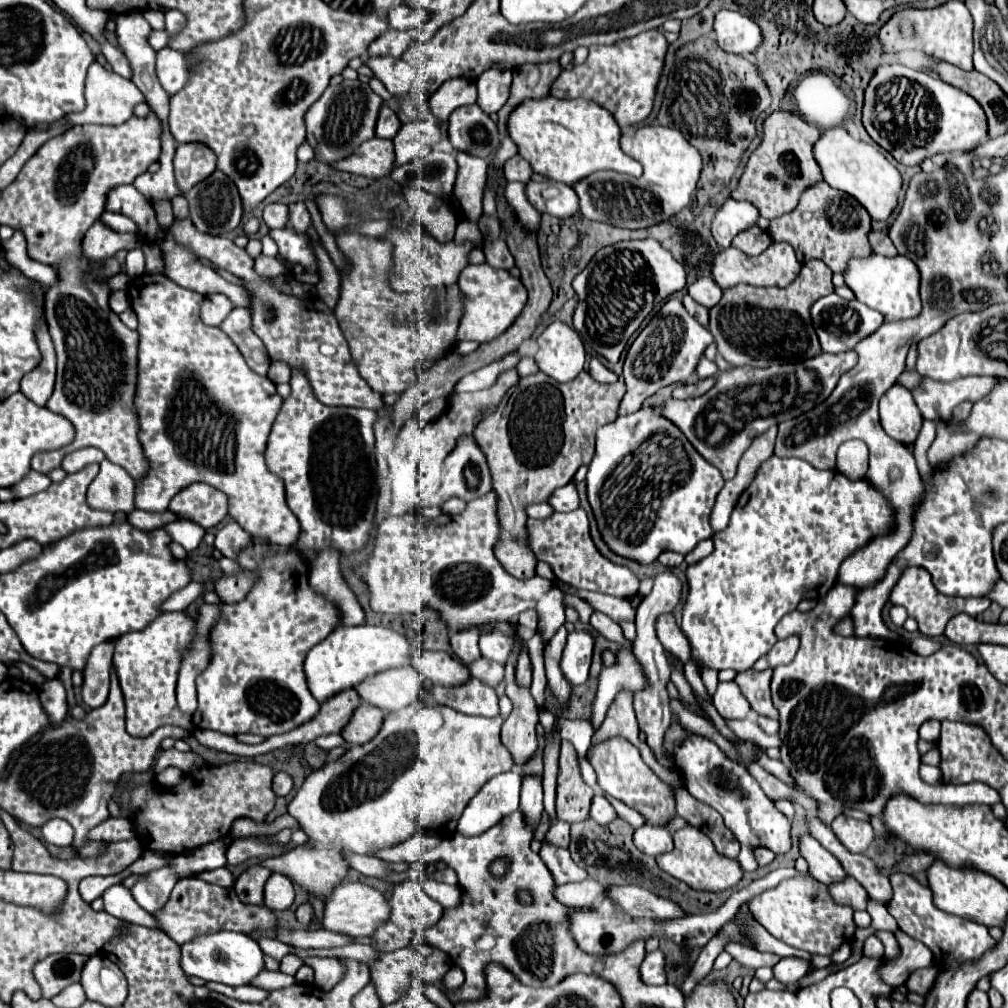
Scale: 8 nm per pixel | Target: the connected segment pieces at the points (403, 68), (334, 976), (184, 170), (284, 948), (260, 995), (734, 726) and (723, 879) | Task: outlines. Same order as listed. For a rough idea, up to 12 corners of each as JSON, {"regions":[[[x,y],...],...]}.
{"regions":[[[392,57],[368,59],[392,97],[410,93],[414,71]],[[308,957],[316,985],[330,991],[346,973],[344,959]],[[180,143],[174,155],[182,193],[216,169],[204,143]],[[276,939],[258,940],[265,954],[281,961],[292,948]],[[220,983],[204,987],[226,997],[260,1003],[270,995],[254,985],[222,987]],[[753,718],[726,720],[739,739],[779,748],[778,735],[765,735]],[[696,827],[674,833],[662,871],[696,891],[736,887],[736,859],[720,855]]]}

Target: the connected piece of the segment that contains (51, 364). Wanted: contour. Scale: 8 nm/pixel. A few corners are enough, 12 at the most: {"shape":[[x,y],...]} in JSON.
{"shape":[[40,331],[42,367],[24,375],[20,391],[44,407],[56,379],[56,353],[48,331]]}

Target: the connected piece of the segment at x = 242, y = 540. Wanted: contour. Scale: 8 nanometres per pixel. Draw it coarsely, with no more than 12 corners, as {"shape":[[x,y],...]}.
{"shape":[[236,521],[216,533],[214,547],[236,559],[250,537]]}

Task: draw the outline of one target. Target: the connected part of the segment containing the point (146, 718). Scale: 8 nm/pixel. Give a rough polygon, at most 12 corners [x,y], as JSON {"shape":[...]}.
{"shape":[[188,611],[116,639],[126,731],[190,727],[176,679],[196,639]]}

